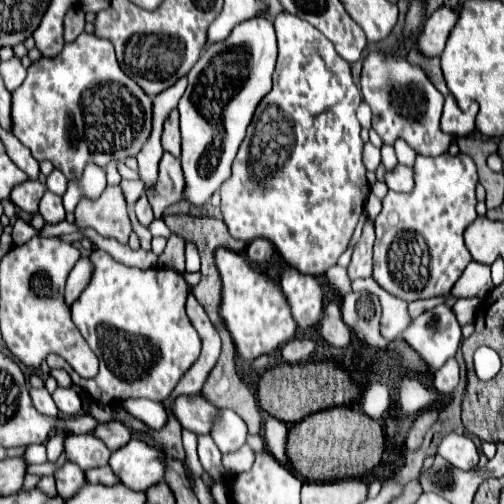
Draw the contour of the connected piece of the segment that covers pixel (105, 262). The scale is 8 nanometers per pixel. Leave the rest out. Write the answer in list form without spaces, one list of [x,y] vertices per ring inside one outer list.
[[[102,250],[90,252],[90,260],[94,274],[84,294],[74,302],[72,320],[98,356],[100,372],[96,378],[86,380],[78,376],[66,360],[60,360],[60,356],[48,356],[48,366],[66,370],[74,384],[84,390],[88,388],[90,398],[104,406],[128,398],[166,400],[180,378],[198,360],[202,348],[200,336],[186,316],[188,288],[184,276],[164,266],[148,270],[130,268]]]

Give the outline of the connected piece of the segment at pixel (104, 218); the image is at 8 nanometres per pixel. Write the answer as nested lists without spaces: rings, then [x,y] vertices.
[[[120,185],[107,186],[96,200],[82,198],[74,210],[76,226],[94,228],[104,238],[114,238],[120,244],[128,242],[132,224],[126,212],[126,200]]]

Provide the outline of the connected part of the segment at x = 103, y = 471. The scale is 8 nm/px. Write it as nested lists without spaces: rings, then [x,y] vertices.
[[[104,466],[104,468],[92,468],[86,472],[88,476],[88,482],[92,484],[106,484],[106,486],[112,486],[112,484],[118,484],[118,476],[112,472],[110,466]]]

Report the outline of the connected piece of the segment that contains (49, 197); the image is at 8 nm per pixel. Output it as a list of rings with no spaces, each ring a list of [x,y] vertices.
[[[50,190],[44,192],[42,200],[40,200],[40,214],[48,224],[58,224],[60,220],[64,220],[64,206],[62,206],[62,198],[52,194]]]

